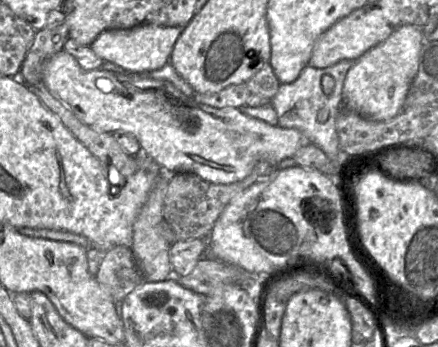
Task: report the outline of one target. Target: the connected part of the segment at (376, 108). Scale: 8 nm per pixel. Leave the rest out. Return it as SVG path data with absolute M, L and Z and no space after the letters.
M401 24L385 41L358 58L349 69L342 90L342 107L373 121L394 118L400 112L418 72L422 45L421 28Z

